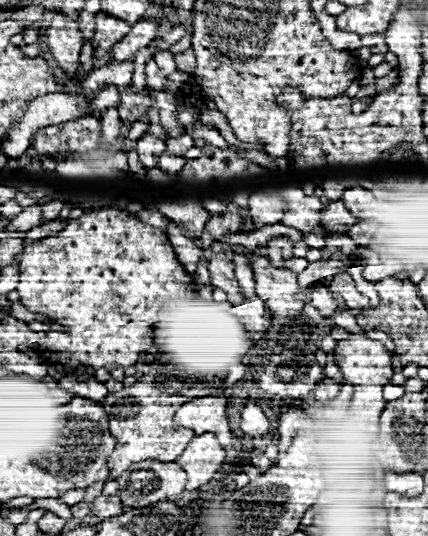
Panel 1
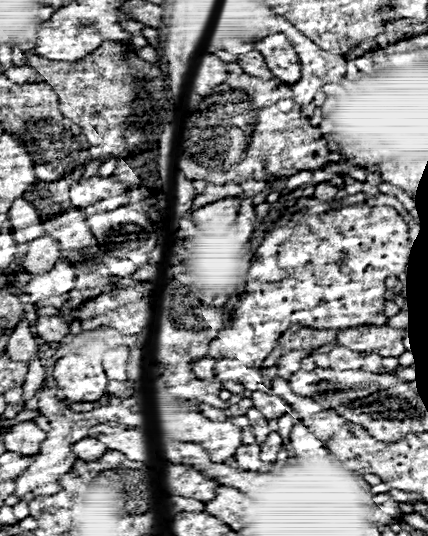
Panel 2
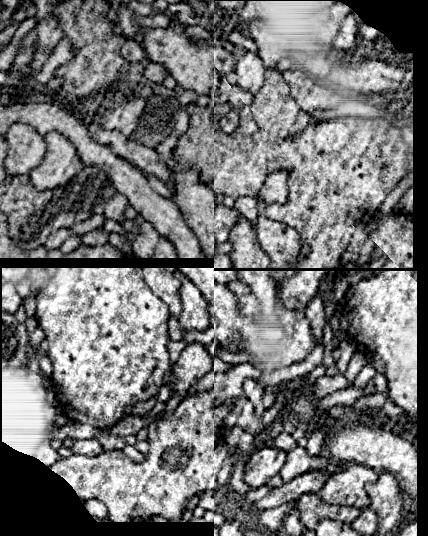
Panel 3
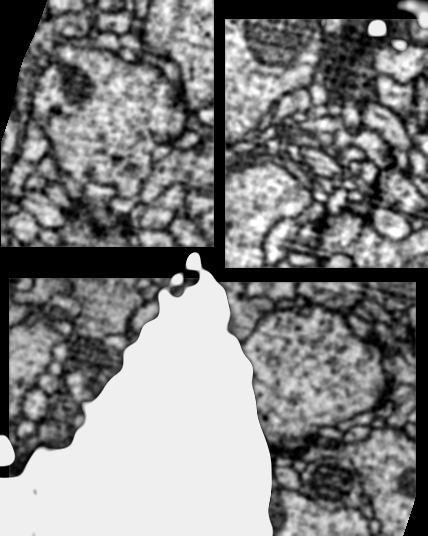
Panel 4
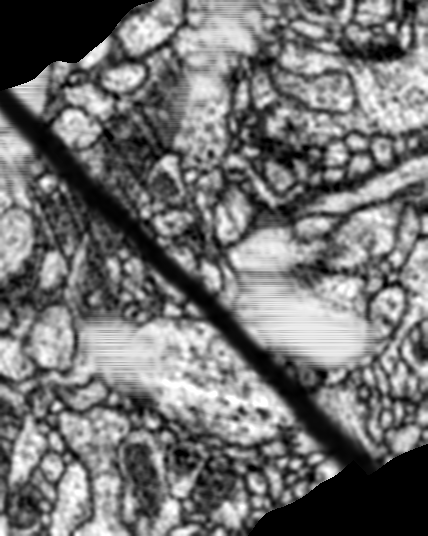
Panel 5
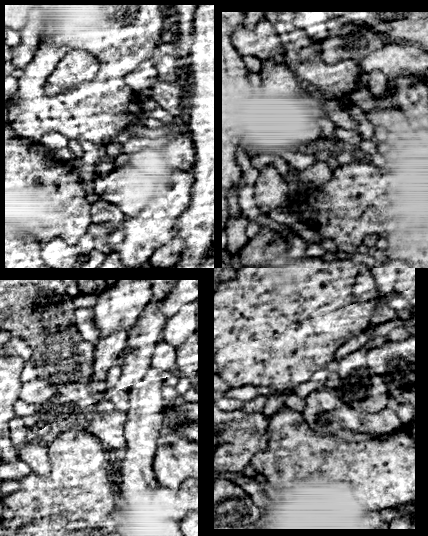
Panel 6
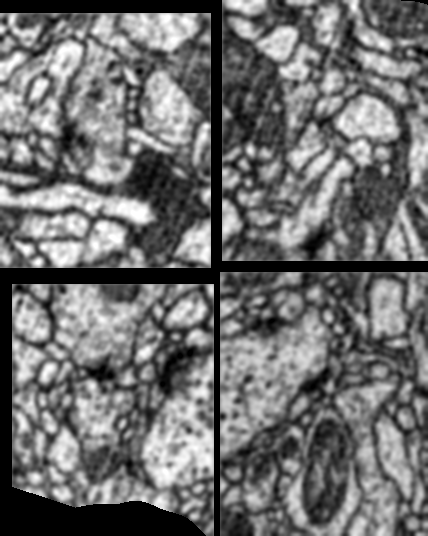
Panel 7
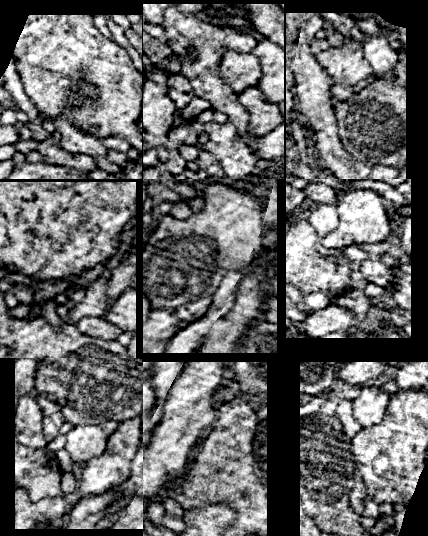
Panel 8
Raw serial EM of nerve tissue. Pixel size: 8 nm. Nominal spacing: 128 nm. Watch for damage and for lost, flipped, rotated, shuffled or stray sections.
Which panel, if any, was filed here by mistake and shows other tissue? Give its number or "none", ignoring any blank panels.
none

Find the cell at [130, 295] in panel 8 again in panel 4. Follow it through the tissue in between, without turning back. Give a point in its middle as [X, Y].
[335, 288]

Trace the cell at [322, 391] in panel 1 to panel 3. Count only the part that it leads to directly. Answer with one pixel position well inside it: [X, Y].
[155, 73]

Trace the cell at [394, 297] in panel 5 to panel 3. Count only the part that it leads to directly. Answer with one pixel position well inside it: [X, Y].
[266, 463]

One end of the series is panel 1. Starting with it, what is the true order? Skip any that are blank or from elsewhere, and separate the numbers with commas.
1, 4, 3, 6, 5, 7, 2, 8

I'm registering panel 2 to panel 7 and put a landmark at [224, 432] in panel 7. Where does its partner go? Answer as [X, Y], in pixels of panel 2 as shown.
[346, 290]

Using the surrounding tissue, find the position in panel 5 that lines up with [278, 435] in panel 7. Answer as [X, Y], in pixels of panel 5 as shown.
[194, 446]

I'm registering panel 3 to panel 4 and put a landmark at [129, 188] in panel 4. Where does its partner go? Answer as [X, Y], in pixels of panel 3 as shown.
[277, 201]

